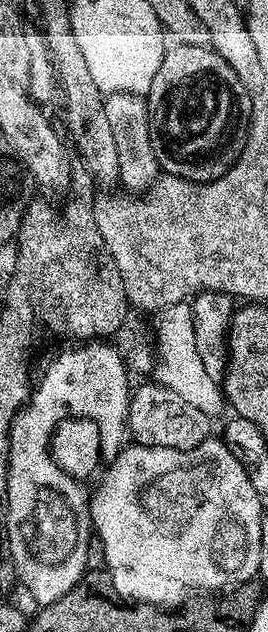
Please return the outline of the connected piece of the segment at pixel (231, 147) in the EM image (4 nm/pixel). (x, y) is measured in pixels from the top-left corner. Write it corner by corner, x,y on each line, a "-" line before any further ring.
174,43
167,48
160,63
160,71
152,78
152,87
144,95
152,151
163,174
185,181
201,183
220,179
238,161
246,146
250,90
240,83
236,71
215,49

